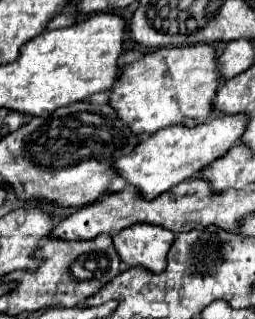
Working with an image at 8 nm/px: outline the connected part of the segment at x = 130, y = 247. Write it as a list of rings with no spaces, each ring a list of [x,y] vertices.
[[[131,225],[113,237],[119,259],[129,267],[143,267],[149,273],[165,269],[165,255],[173,245],[175,235],[159,225]]]

